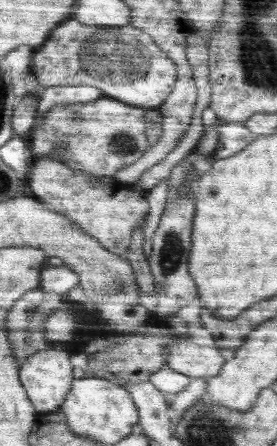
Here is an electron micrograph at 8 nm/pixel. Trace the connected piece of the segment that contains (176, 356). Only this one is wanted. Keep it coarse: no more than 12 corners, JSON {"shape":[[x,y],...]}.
{"shape":[[190,338],[166,345],[165,365],[189,378],[218,376],[226,359]]}

